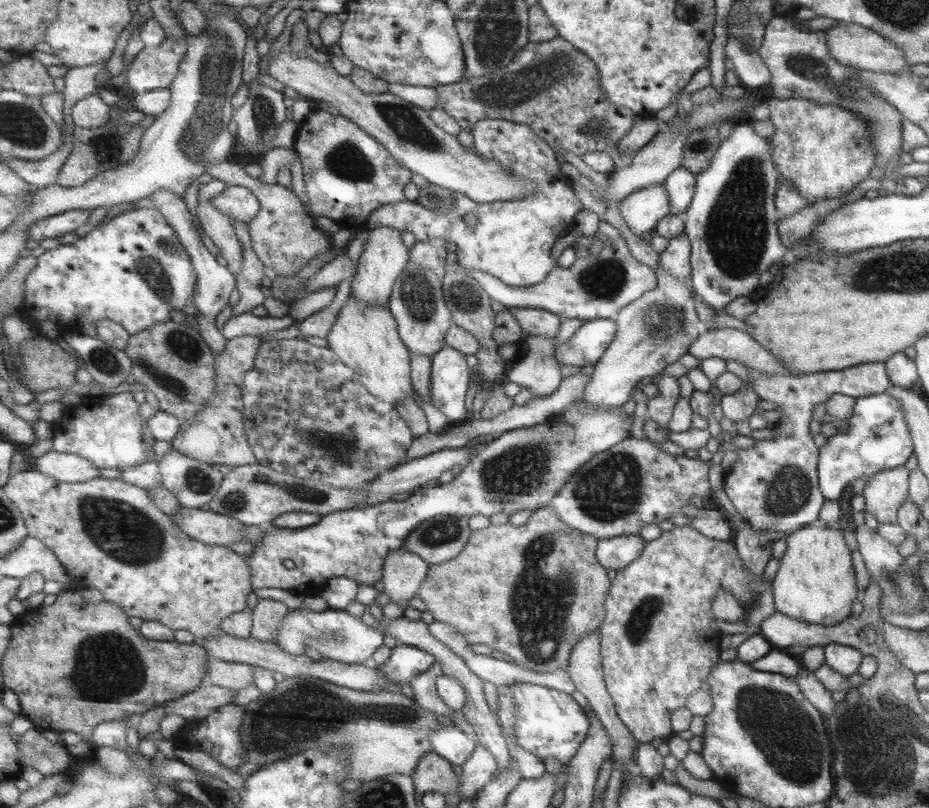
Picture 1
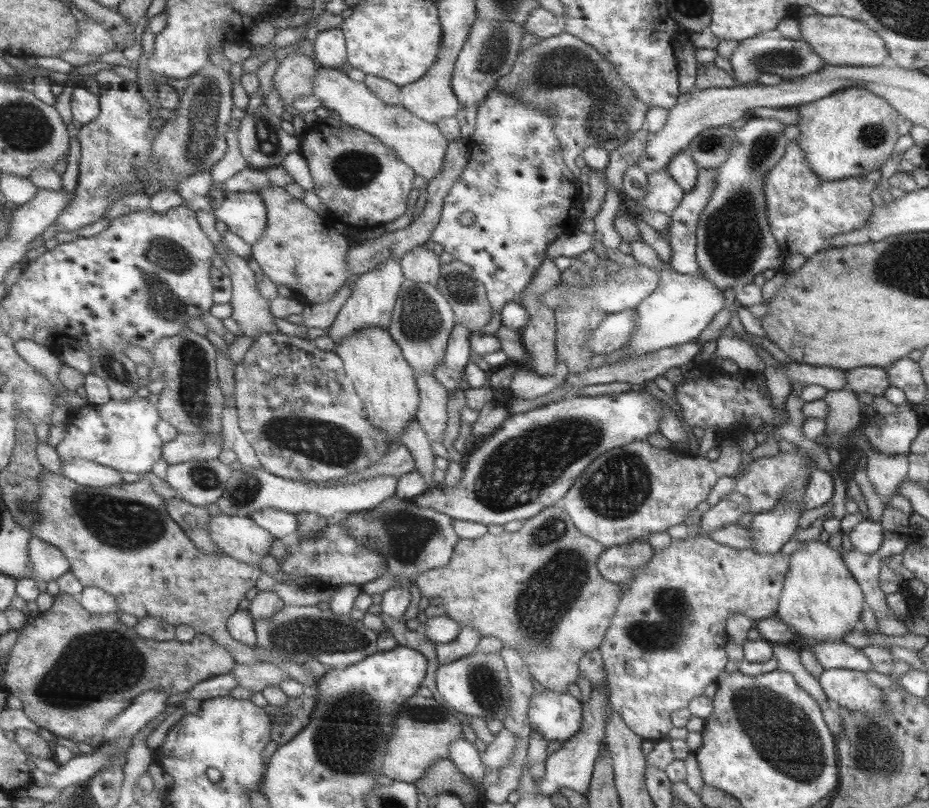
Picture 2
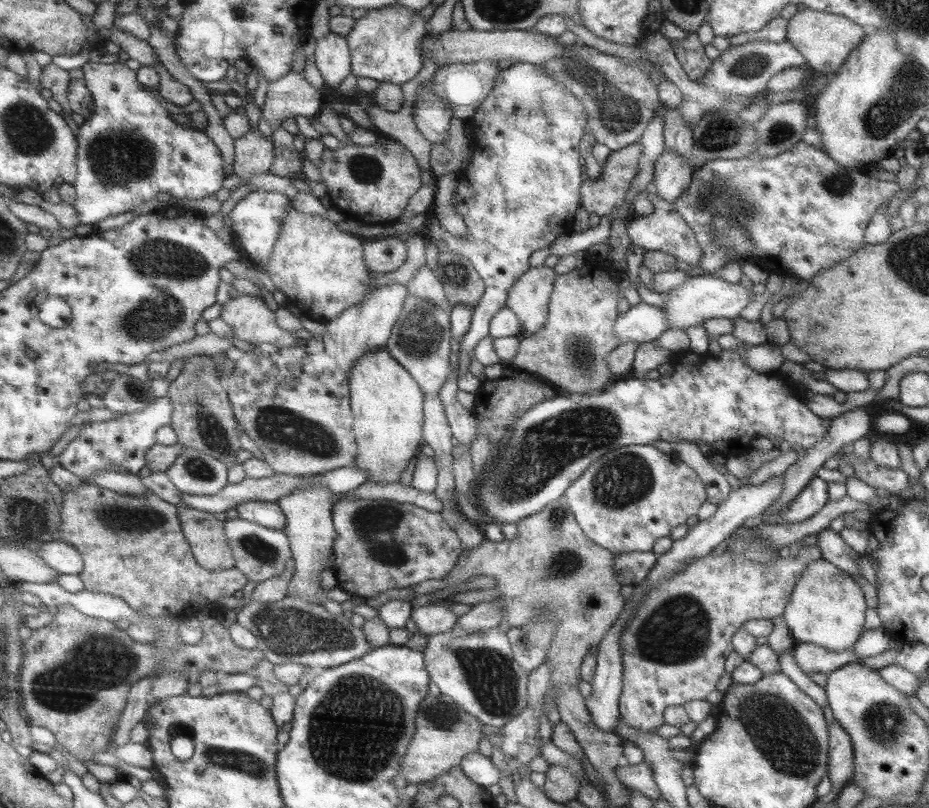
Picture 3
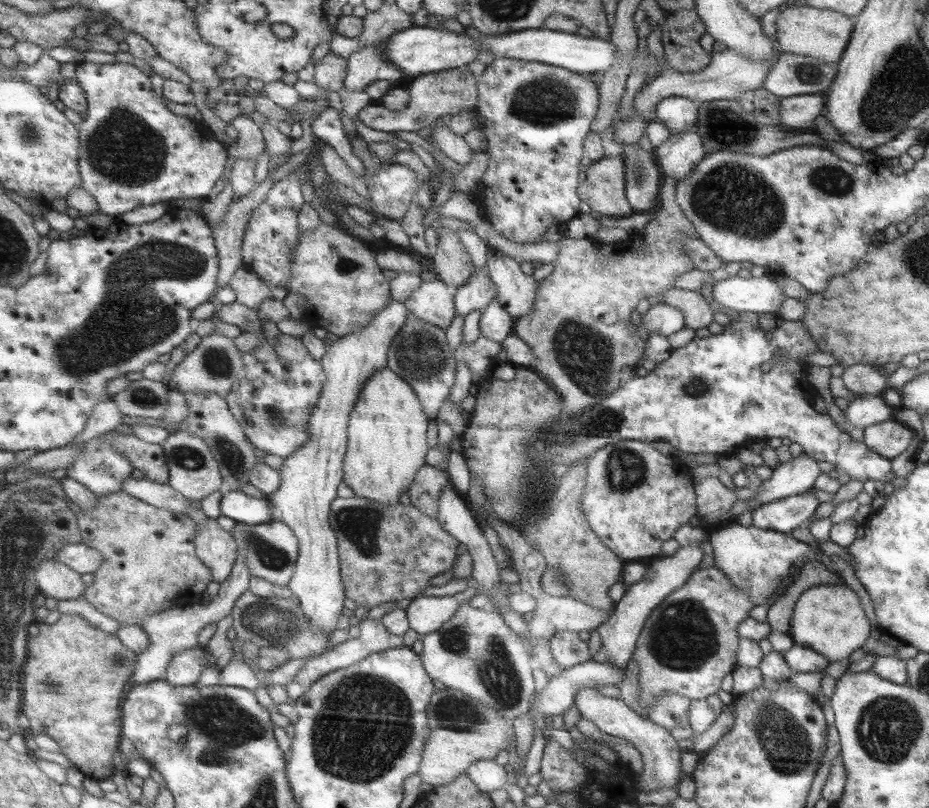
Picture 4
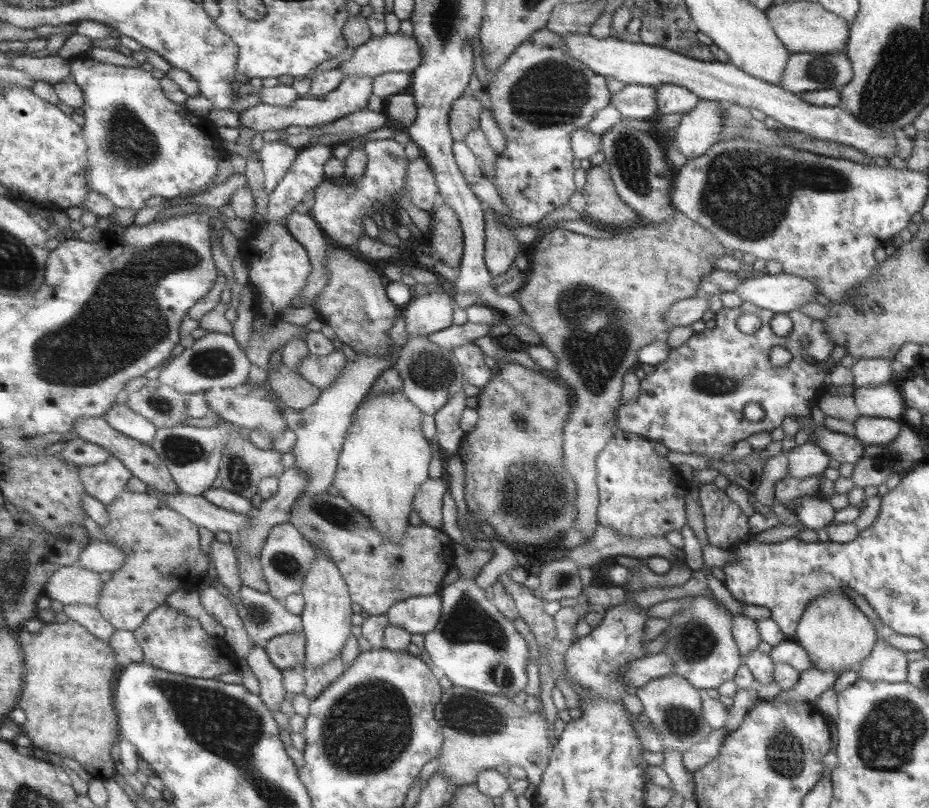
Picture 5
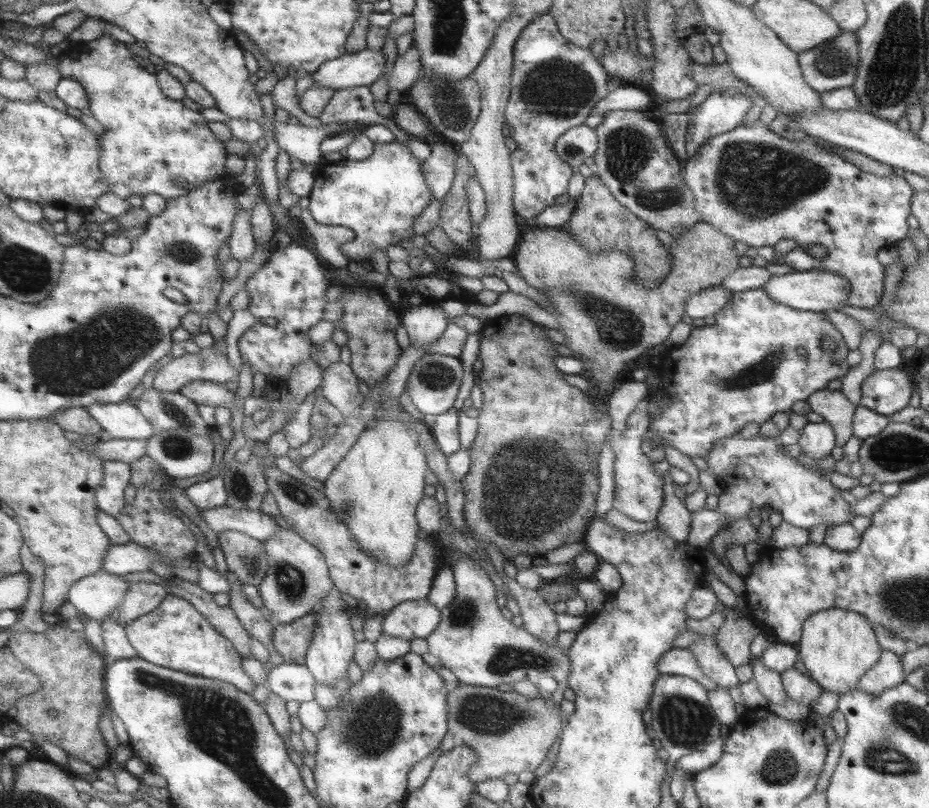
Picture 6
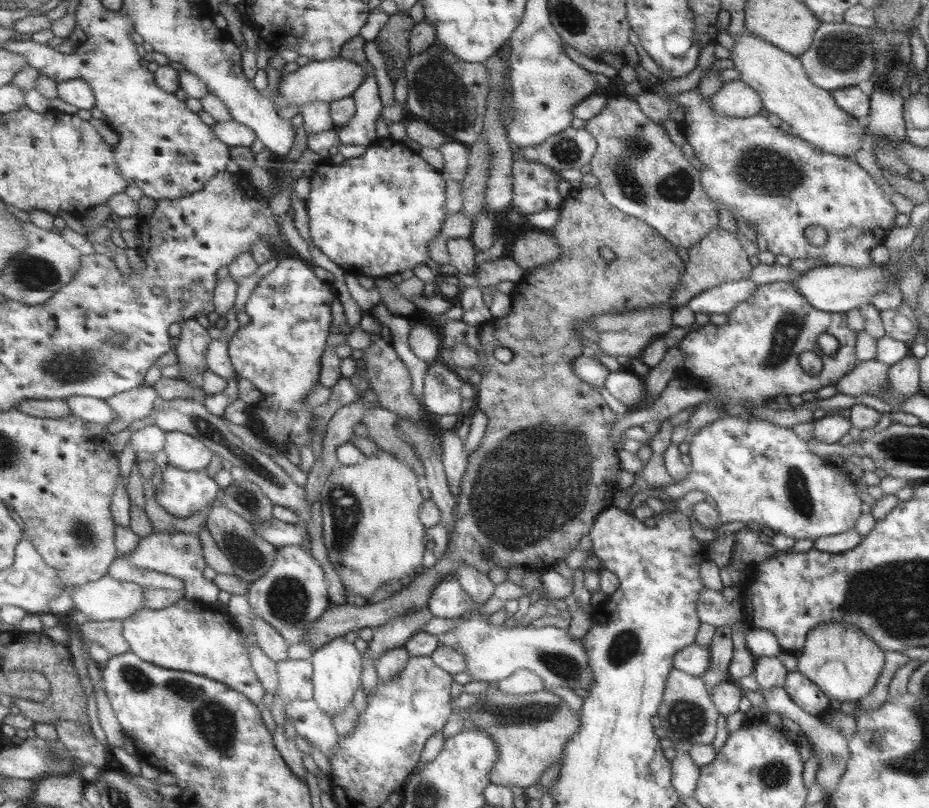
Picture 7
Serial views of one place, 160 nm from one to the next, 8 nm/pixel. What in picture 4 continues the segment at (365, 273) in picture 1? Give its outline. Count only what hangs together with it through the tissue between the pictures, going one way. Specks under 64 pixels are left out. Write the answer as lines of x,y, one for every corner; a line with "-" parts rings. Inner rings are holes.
392,300
379,312
374,312
373,318
358,330
345,336
338,337
337,341
326,345
325,354
318,360
325,373
322,382
319,400
313,406
308,418
307,442
288,454
279,471
279,486
269,494
274,508
278,512
278,518
289,527
298,540
298,557
296,558
293,576
286,586
291,595
297,600
299,609
305,619
311,621
311,625
335,631
337,619
343,610
344,584
340,575
340,562
336,547
336,538
328,523
329,505
336,497
335,489
342,483
342,462
345,456
347,437
346,426
348,425
349,413
359,397
365,381
376,371
386,366
386,354
393,337
398,333
402,324
407,320
408,310
404,303

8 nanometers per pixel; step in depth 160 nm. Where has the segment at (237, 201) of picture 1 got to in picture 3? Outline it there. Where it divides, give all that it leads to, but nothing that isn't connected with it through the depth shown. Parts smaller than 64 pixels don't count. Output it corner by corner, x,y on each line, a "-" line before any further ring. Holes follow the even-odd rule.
267,190
249,192
241,198
228,214
231,220
230,230
237,243
238,252
250,260
250,263
257,270
263,270
267,258
271,255
271,249
277,242
281,220
292,206
292,200
279,194
279,192
267,192

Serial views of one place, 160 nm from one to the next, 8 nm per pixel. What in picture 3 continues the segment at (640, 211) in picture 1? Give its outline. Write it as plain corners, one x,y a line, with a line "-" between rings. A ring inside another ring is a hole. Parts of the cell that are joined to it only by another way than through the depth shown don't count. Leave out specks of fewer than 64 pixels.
665,151
655,160
653,169
651,190
669,204
673,204
689,186
695,170
683,156

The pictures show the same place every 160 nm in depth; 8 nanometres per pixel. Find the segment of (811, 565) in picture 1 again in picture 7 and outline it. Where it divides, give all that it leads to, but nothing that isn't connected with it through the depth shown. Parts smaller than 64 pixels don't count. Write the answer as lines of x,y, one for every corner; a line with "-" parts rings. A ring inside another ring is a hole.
823,623
811,629
805,637
803,649
797,656
797,671
805,676
827,698
839,702
858,701
874,686
883,669
884,651
859,629
841,623

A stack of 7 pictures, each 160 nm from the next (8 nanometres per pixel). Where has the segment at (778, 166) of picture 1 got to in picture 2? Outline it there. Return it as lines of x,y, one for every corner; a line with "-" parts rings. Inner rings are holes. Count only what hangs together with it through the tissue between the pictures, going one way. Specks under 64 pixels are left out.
845,87
829,96
796,107
799,131
795,144
801,148
805,164
819,180
861,178
868,172
877,172
890,158
899,136
907,135
911,122
869,89

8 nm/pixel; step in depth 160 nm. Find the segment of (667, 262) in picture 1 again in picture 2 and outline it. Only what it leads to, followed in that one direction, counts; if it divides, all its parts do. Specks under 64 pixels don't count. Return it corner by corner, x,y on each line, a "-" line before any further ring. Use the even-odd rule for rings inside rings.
700,168
698,170
697,182
693,186
691,192
685,192
681,198
679,205
675,207
670,214
668,231
668,244
671,248
671,258
669,261
671,270
679,272
680,274
697,275
699,273
699,266
695,260
695,247
696,247
696,224
698,216
705,208
705,204
709,201
709,195
713,191
713,181
715,181
715,175
717,170
709,168
705,170

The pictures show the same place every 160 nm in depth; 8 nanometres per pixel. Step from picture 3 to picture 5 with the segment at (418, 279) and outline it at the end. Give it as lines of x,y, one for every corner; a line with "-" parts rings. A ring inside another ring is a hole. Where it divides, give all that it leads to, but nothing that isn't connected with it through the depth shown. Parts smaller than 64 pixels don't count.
443,290
413,296
402,311
405,332
413,336
424,336
453,325
451,313
454,306
453,298

